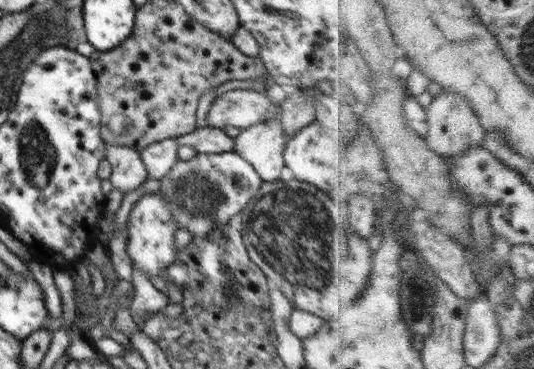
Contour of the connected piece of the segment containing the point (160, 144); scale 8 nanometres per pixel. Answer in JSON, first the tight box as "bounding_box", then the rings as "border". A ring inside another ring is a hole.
{"bounding_box":[140,138,179,179],"border":[[[176,138],[164,139],[148,145],[140,151],[142,162],[150,179],[162,179],[179,159]]]}

